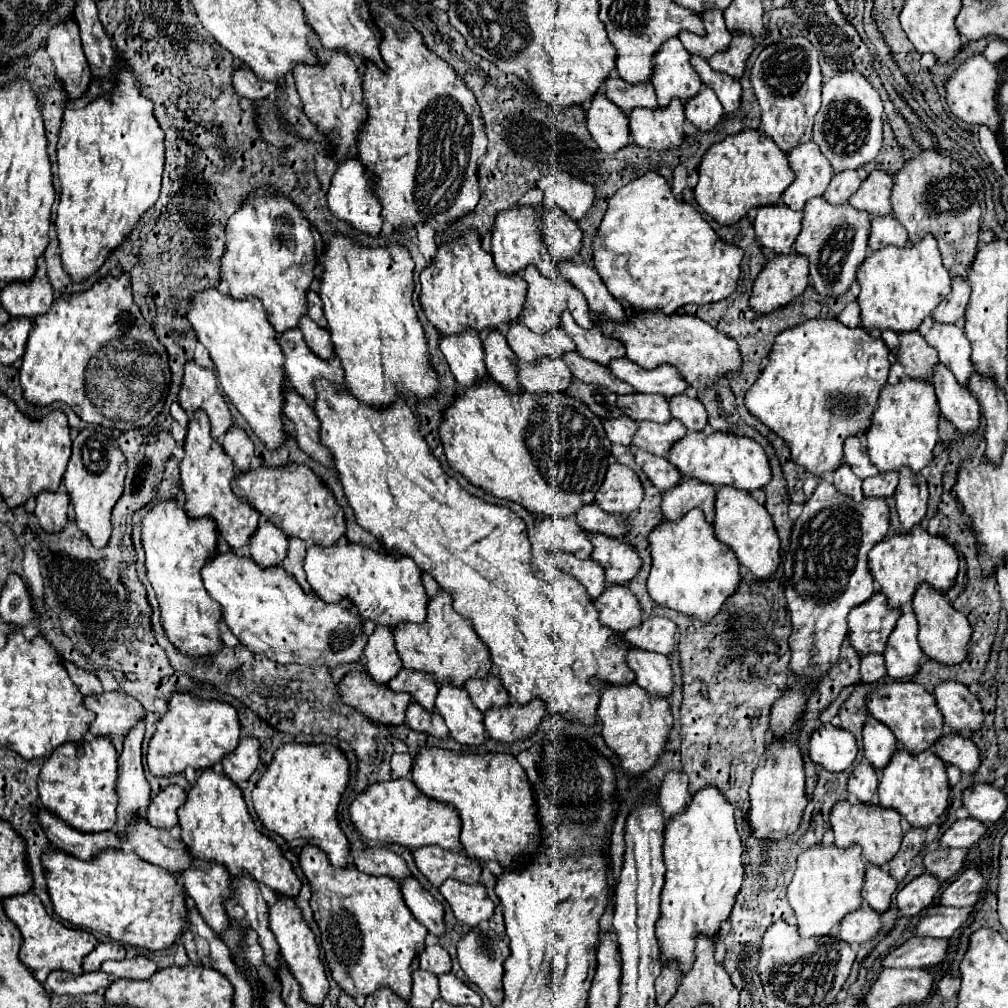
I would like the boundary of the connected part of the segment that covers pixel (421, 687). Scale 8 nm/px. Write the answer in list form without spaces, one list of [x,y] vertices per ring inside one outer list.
[[[402,668],[396,678],[388,682],[388,686],[396,692],[410,692],[414,702],[422,704],[430,712],[434,710],[438,684],[432,680],[432,676],[424,676],[424,672],[412,672],[412,668]]]

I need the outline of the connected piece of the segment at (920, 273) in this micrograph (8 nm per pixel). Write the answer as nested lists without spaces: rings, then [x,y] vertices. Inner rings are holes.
[[[924,236],[924,240],[916,244],[908,244],[904,248],[896,248],[894,244],[888,244],[876,252],[872,252],[858,268],[858,282],[860,282],[860,296],[858,304],[862,310],[862,326],[870,332],[874,330],[894,330],[894,332],[906,332],[920,326],[920,322],[938,306],[938,302],[950,292],[950,274],[942,266],[940,250],[934,236]]]

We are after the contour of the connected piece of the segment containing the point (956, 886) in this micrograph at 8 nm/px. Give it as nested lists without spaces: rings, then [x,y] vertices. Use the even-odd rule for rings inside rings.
[[[976,868],[964,870],[940,896],[940,906],[974,906],[984,892],[984,878]]]

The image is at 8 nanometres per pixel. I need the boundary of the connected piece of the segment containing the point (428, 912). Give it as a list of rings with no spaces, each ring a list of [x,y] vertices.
[[[416,878],[412,880],[402,880],[402,896],[410,912],[428,928],[430,934],[434,936],[444,936],[446,934],[446,922],[444,922],[444,906],[430,894],[426,892]]]

